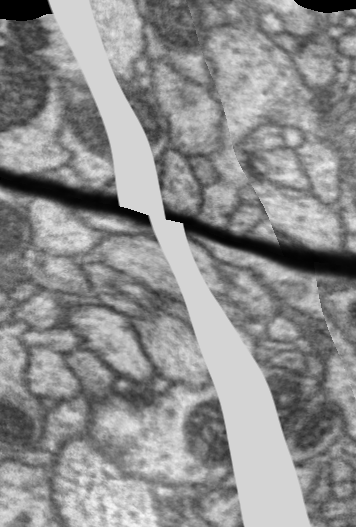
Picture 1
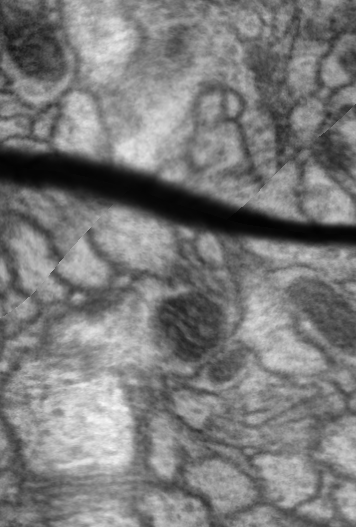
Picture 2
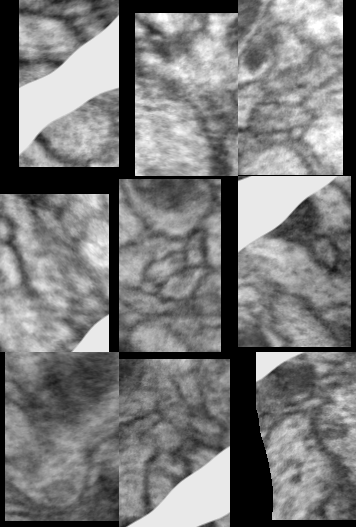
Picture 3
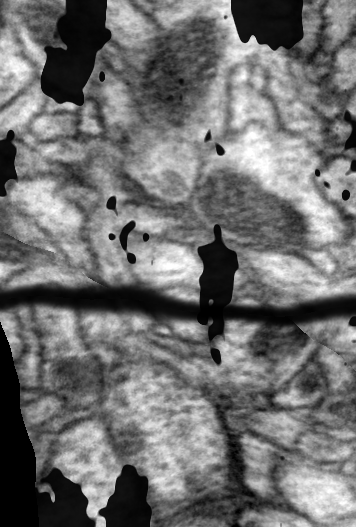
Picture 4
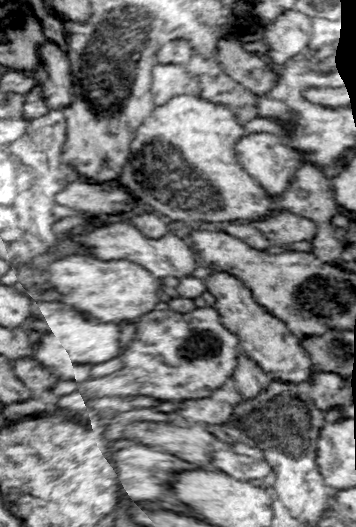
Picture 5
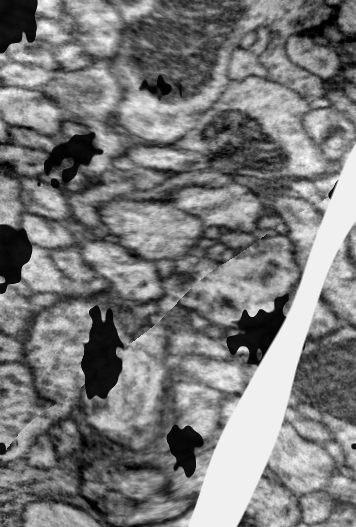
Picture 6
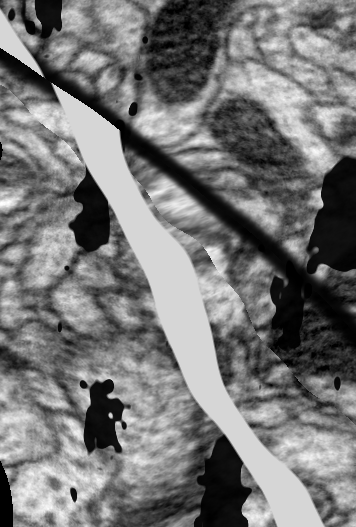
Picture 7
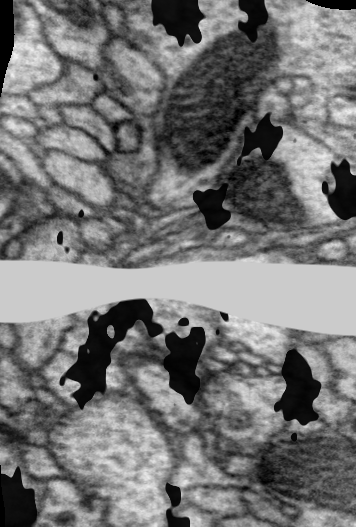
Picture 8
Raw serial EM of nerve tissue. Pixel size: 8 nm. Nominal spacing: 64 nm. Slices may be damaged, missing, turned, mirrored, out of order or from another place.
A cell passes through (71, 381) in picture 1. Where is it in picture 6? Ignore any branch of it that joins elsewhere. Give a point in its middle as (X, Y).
(34, 265)

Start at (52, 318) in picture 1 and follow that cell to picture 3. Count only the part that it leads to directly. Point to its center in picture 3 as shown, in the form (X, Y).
(168, 437)

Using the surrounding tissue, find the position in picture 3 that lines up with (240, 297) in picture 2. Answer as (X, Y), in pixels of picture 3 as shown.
(279, 328)

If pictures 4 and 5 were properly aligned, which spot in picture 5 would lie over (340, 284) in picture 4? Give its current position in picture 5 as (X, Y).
(273, 262)

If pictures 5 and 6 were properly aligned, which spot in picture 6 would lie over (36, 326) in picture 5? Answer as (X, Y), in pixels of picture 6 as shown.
(74, 229)

